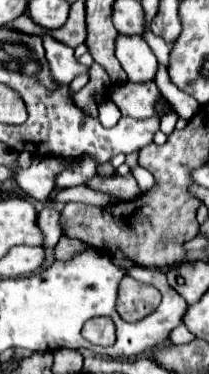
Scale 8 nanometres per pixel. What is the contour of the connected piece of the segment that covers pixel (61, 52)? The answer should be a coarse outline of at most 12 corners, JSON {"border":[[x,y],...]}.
{"border":[[43,37],[51,77],[69,85],[87,67],[71,47]]}

